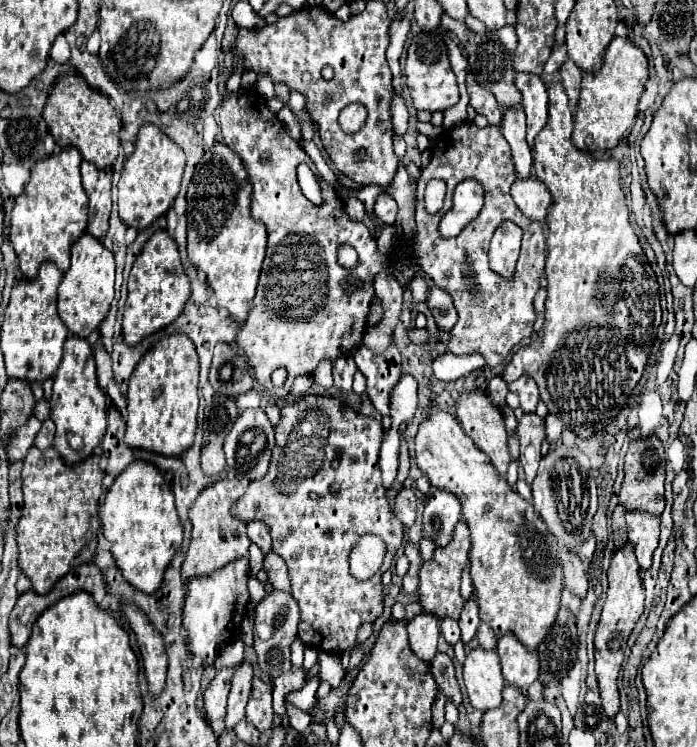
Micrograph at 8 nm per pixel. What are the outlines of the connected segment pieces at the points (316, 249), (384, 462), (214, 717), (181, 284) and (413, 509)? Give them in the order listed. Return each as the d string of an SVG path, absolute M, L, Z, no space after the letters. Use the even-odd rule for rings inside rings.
M255 90L225 92L223 104L217 110L217 116L219 116L219 128L221 128L225 144L241 156L241 160L247 168L249 180L253 184L253 208L251 208L253 218L257 222L265 224L267 234L269 234L267 254L263 260L263 268L261 268L261 276L259 276L259 284L257 284L257 294L253 298L249 318L247 318L245 326L239 330L235 342L237 342L237 348L241 348L245 352L247 362L253 368L255 380L261 384L261 388L265 392L269 392L271 396L275 394L277 398L287 398L291 392L291 384L297 376L313 374L321 360L335 362L341 356L351 356L353 354L351 350L359 348L363 334L365 334L367 316L369 316L369 302L371 302L373 292L367 288L349 290L347 280L351 284L355 284L361 278L375 278L383 268L387 268L389 260L383 254L379 254L377 244L375 244L371 232L365 228L365 224L353 222L347 216L345 200L325 180L315 176L319 186L321 186L321 196L323 196L321 206L315 206L311 200L305 198L305 194L299 188L297 166L305 162L311 170L317 170L317 168L311 162L311 158L303 152L303 148L299 148L289 138L287 130L277 120L277 116L269 110L263 96L259 96ZM339 244L351 244L357 250L359 262L357 262L357 268L353 272L345 272L337 264L335 252L337 252ZM275 368L287 368L287 372L289 372L283 388L269 386L269 378L271 378L271 372Z
M399 428L397 432L391 432L395 436L383 438L381 444L381 454L379 454L379 466L381 466L381 480L383 486L391 486L397 478L397 468L399 468Z
M229 668L219 670L203 694L205 718L215 730L221 730L225 722L225 706L227 706L227 696L231 688L231 676L233 676L233 670Z
M157 230L147 240L129 272L127 290L129 294L123 310L123 342L129 346L139 344L145 336L165 328L183 312L183 306L191 294L191 284L183 272L177 244L167 230Z
M403 488L395 498L395 516L401 520L405 528L411 528L417 517L417 498L411 488Z

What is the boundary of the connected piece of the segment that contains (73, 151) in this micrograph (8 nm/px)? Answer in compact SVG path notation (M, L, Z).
M65 146L59 152L37 160L31 168L31 178L25 190L15 198L11 212L11 240L19 258L19 268L25 278L37 276L41 262L51 260L61 272L69 268L69 248L87 228L87 196L81 184L81 154L75 146Z

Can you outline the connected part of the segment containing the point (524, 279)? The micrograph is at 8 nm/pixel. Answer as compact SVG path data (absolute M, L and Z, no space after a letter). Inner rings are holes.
M465 122L443 130L431 150L431 162L423 168L423 174L417 182L417 234L413 238L413 252L417 264L421 264L423 272L445 290L457 308L459 320L451 330L451 338L447 344L439 344L433 350L433 358L443 354L445 350L457 356L481 354L489 368L495 368L505 362L509 352L525 338L531 336L535 324L533 298L539 290L539 280L543 276L545 266L545 226L527 220L519 208L513 204L509 194L513 182L517 180L513 158L509 152L509 144L501 136L499 128L487 126L477 128L473 122ZM431 178L443 178L447 182L447 194L443 208L437 214L427 214L423 192ZM463 180L477 180L483 186L485 204L475 220L465 224L465 228L455 238L441 238L437 234L437 224L443 214L453 206L455 186ZM503 220L513 220L523 230L523 248L515 266L515 274L511 278L503 278L493 272L487 262L487 246L495 232L495 228Z

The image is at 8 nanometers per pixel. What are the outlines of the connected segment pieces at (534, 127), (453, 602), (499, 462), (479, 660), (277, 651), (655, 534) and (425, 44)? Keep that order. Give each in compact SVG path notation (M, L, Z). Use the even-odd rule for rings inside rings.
M515 72L515 86L523 94L523 110L527 114L527 144L533 148L535 136L547 124L547 86L539 76L529 72Z
M463 520L457 522L455 530L453 530L453 540L447 544L447 548L439 548L437 550L437 562L435 566L423 566L419 576L421 576L421 584L419 584L419 594L421 594L421 606L429 612L435 614L437 618L459 618L459 612L465 604L465 600L459 594L459 582L461 582L461 572L467 566L467 552L469 552L469 528Z
M473 390L459 398L457 418L465 434L473 438L477 448L485 452L499 474L505 476L511 458L507 452L505 422L499 408L491 404L483 390Z
M473 650L463 664L463 678L473 708L487 712L501 704L501 690L505 680L501 678L499 656L493 650Z
M273 590L255 608L255 646L253 648L257 652L259 670L271 680L291 670L289 646L297 634L297 622L299 622L299 608L297 608L295 598L287 592Z
M627 512L627 530L641 570L649 570L651 556L659 542L659 518L645 512Z
M419 32L413 36L411 46L407 50L407 62L405 62L405 74L407 74L407 88L413 98L413 106L417 110L437 112L447 110L453 104L459 102L459 90L455 82L455 74L449 64L447 46L441 34L437 32Z

